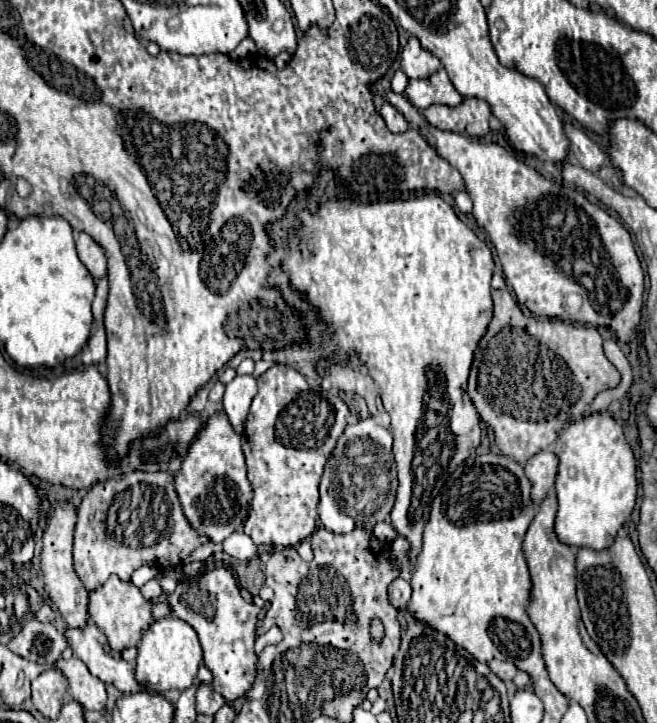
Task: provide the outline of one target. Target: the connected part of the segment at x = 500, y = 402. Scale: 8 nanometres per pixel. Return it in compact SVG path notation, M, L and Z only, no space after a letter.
M494 289L492 301L494 315L474 351L468 377L468 395L480 419L492 427L498 449L506 457L526 465L526 461L540 449L550 449L560 433L560 427L564 427L568 419L580 417L586 405L594 401L600 391L616 387L620 383L620 373L606 359L602 351L602 337L596 327L578 327L570 321L548 317L528 317L522 313L508 289Z

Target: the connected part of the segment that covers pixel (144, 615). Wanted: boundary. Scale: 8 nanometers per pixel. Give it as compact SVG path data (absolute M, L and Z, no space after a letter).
M110 575L100 589L90 591L88 595L88 619L106 635L106 641L114 651L124 651L138 645L144 627L152 623L150 609L152 603L142 597L140 589L132 581L120 581L118 575Z

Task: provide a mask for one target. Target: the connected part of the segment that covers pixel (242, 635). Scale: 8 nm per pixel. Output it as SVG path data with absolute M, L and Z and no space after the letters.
M212 567L192 577L192 581L178 581L176 589L168 595L168 605L172 615L192 625L198 633L204 651L204 665L214 677L214 691L226 701L236 701L242 697L252 687L256 677L258 657L254 653L254 639L260 607L242 599L232 571L226 567Z

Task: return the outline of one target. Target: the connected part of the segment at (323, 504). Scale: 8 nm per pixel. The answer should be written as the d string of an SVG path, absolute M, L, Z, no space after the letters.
M372 419L348 425L322 473L318 503L320 521L332 533L352 531L360 521L372 529L378 521L388 519L396 499L396 489L398 473L392 455L390 431L382 431L382 427L378 427Z

